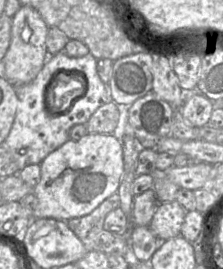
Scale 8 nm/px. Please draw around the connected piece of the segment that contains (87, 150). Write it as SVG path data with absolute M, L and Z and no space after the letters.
M88 133L79 140L69 139L41 163L41 178L34 187L37 206L32 220L51 218L69 221L94 211L105 199L117 193L124 171L121 142L112 134Z

